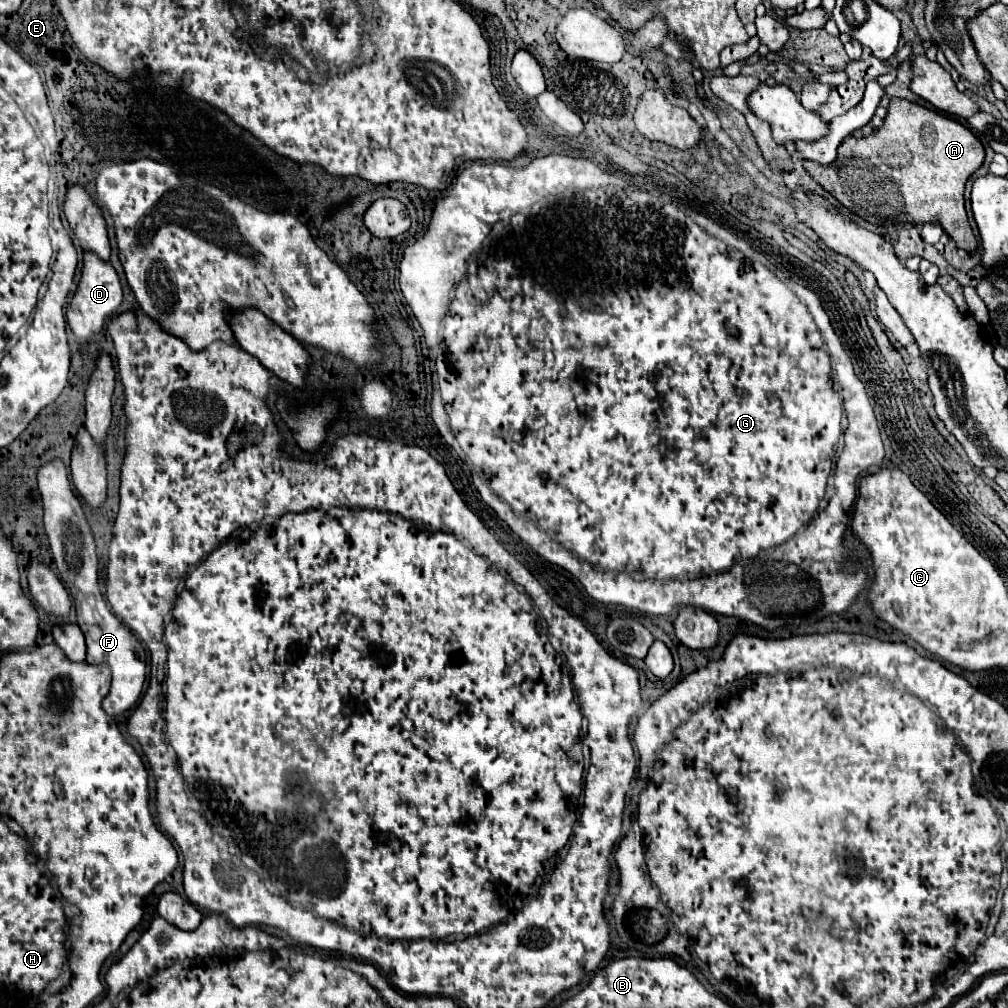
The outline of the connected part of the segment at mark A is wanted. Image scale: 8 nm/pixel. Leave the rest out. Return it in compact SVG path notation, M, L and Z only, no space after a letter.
M894 97L882 127L866 137L846 137L834 165L820 167L804 161L808 175L840 205L868 223L940 223L964 251L976 249L964 209L964 185L982 165L984 147L974 133L950 117Z

